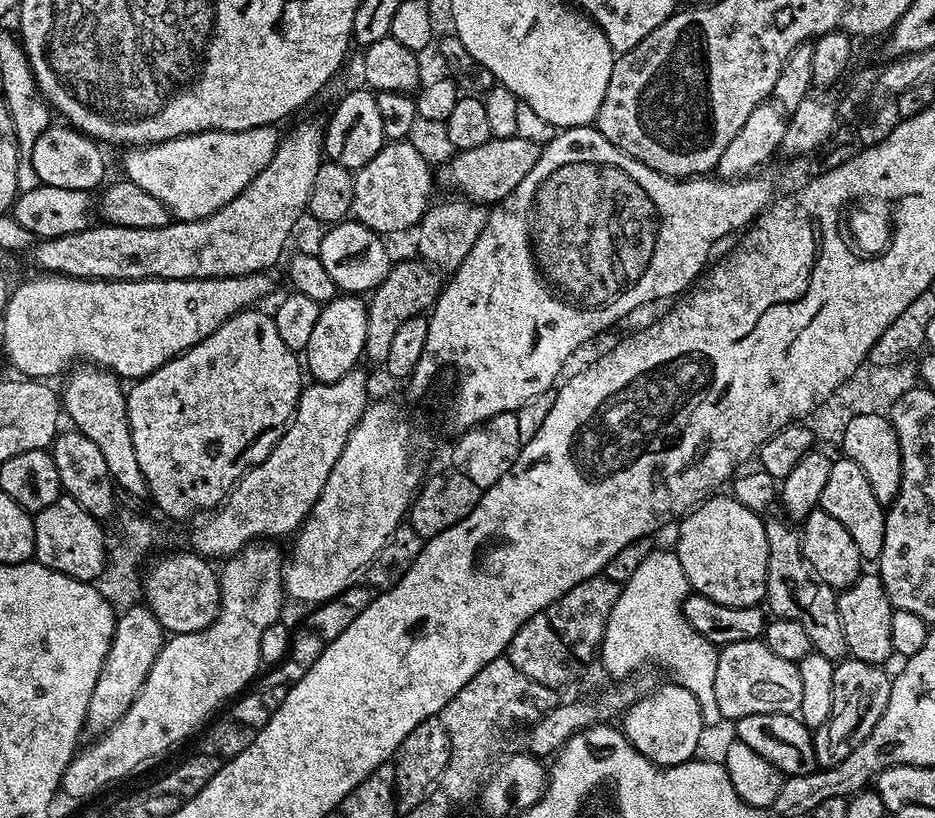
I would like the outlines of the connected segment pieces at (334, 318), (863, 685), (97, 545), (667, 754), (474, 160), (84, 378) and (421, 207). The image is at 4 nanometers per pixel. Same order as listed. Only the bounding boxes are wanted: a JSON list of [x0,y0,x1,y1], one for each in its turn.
[[306,294,368,383],[814,658,892,769],[34,494,106,582],[622,682,706,766],[438,134,540,206],[61,365,148,496],[351,140,434,234]]

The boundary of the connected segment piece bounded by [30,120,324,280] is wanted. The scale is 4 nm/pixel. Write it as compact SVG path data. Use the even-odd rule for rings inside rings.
M308 120L297 128L283 133L274 158L254 178L251 188L242 190L238 198L222 206L214 214L201 220L176 220L154 230L138 230L130 226L114 226L101 223L89 225L76 233L60 237L41 239L30 250L35 264L41 271L76 279L92 280L212 280L223 276L243 276L244 252L252 255L251 271L267 273L280 260L292 231L300 219L305 219L310 202L310 186L314 186L314 174L322 163L324 150L324 128Z

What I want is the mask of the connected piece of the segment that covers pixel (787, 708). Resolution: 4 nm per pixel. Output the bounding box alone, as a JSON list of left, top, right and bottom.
[714,639,802,722]

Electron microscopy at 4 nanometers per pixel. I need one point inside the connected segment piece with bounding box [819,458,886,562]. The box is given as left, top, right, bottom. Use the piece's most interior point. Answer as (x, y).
(847, 496)

